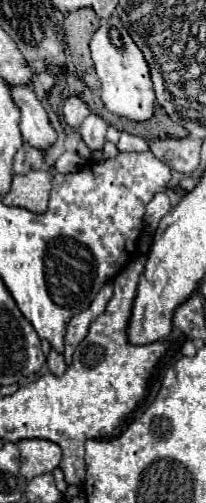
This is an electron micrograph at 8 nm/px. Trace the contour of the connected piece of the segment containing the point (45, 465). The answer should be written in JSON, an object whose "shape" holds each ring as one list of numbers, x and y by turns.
{"shape":[[29,438,19,440,17,446,21,450,21,474,27,480,53,472,61,462,61,448,51,440]]}

